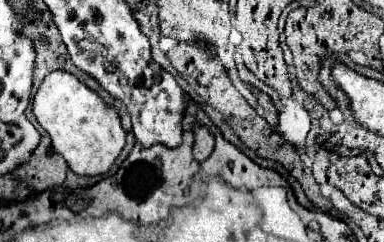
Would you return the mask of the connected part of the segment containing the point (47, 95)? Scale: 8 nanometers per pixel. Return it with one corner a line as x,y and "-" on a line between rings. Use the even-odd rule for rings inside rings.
65,70
51,72
39,84
33,112
39,124
49,132
55,152
59,152
79,176
105,174
125,146
125,130
121,128
119,112
105,104
95,90

